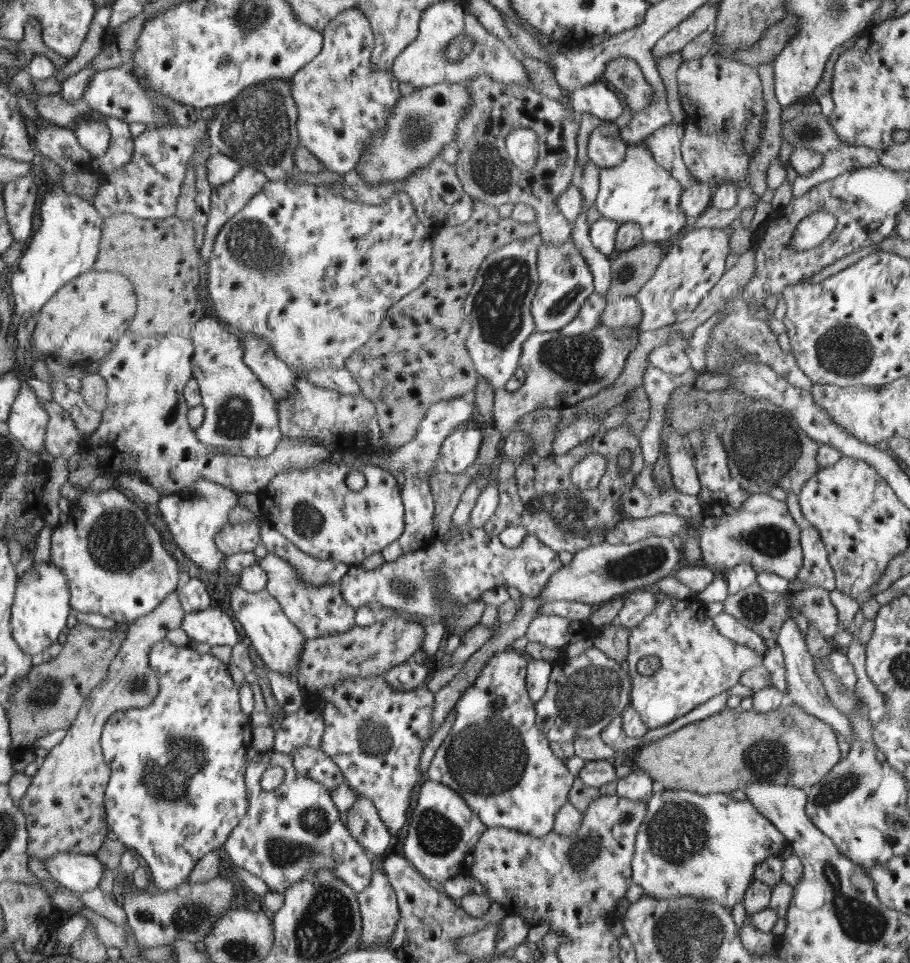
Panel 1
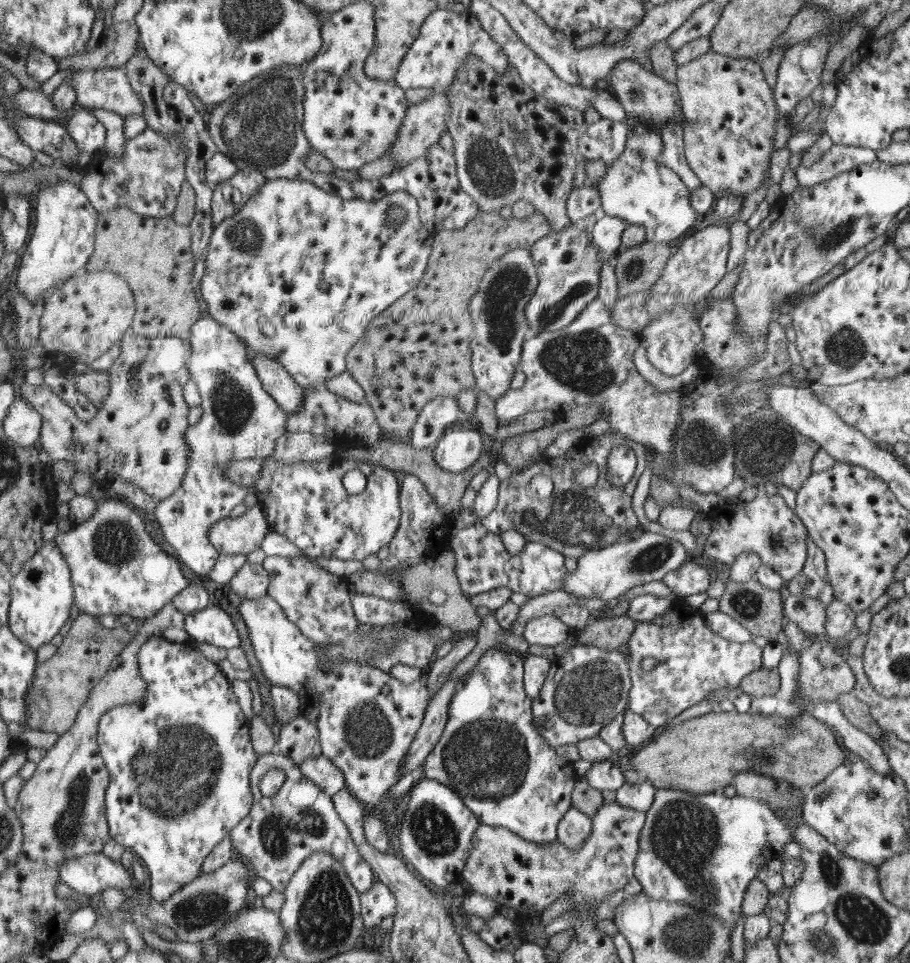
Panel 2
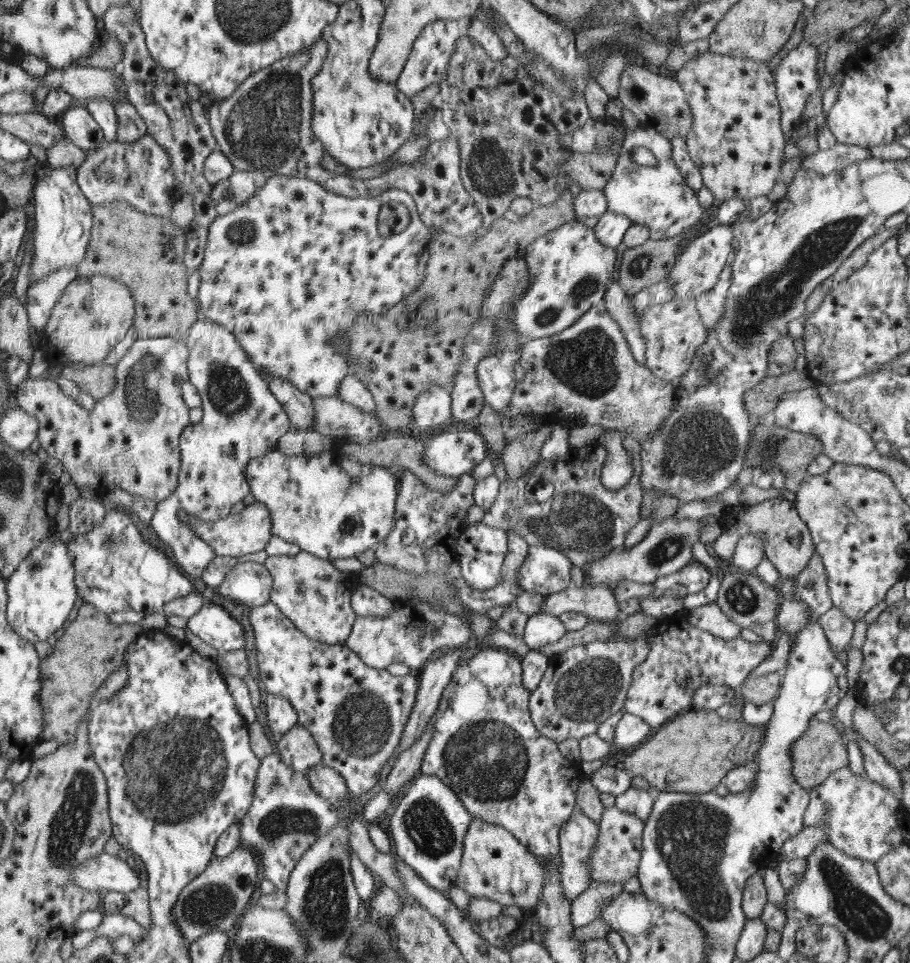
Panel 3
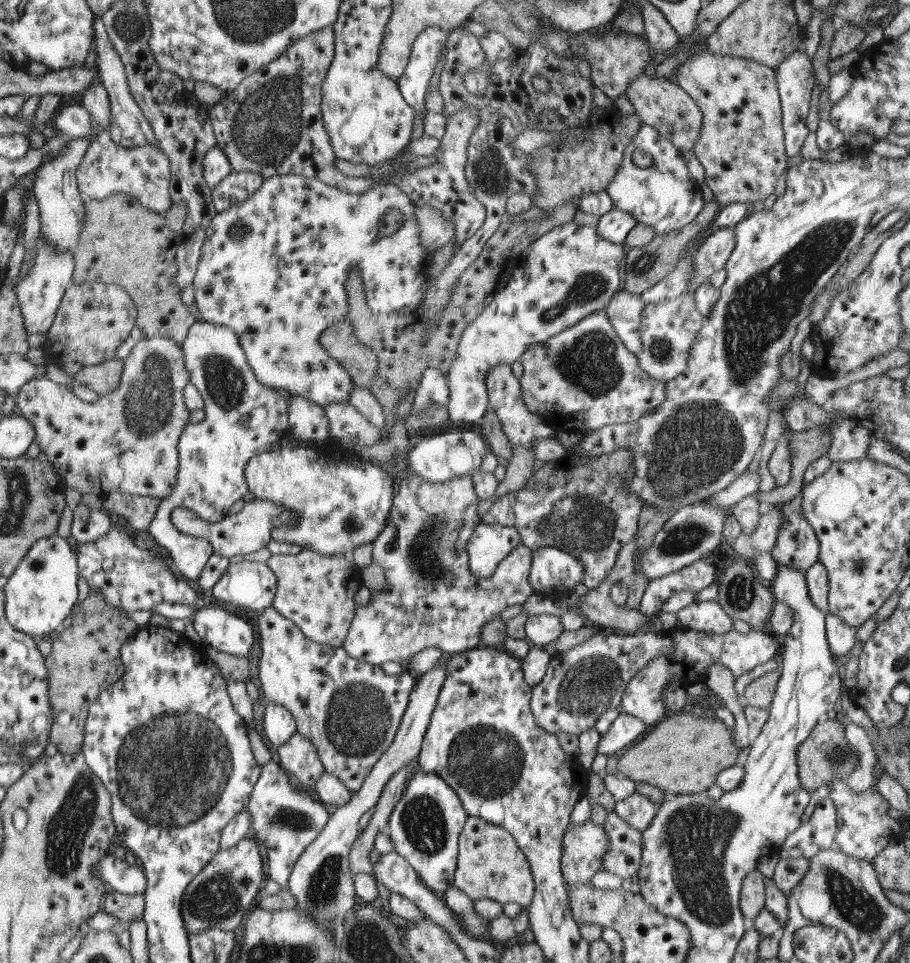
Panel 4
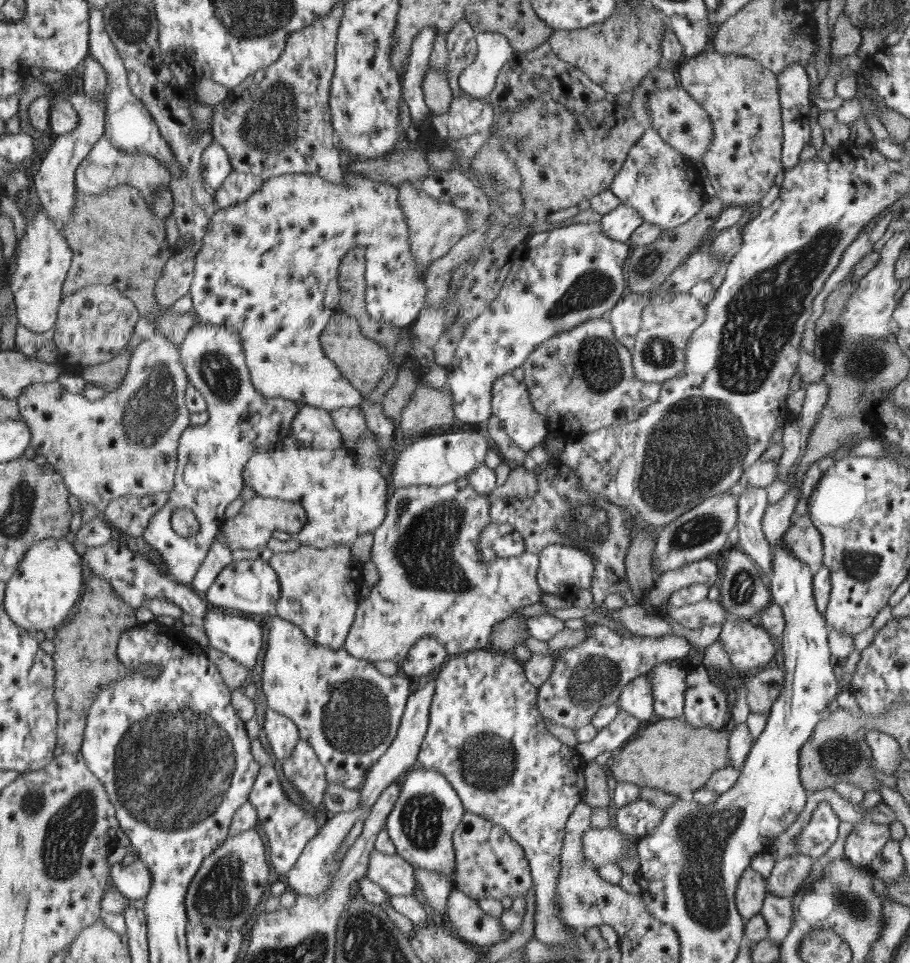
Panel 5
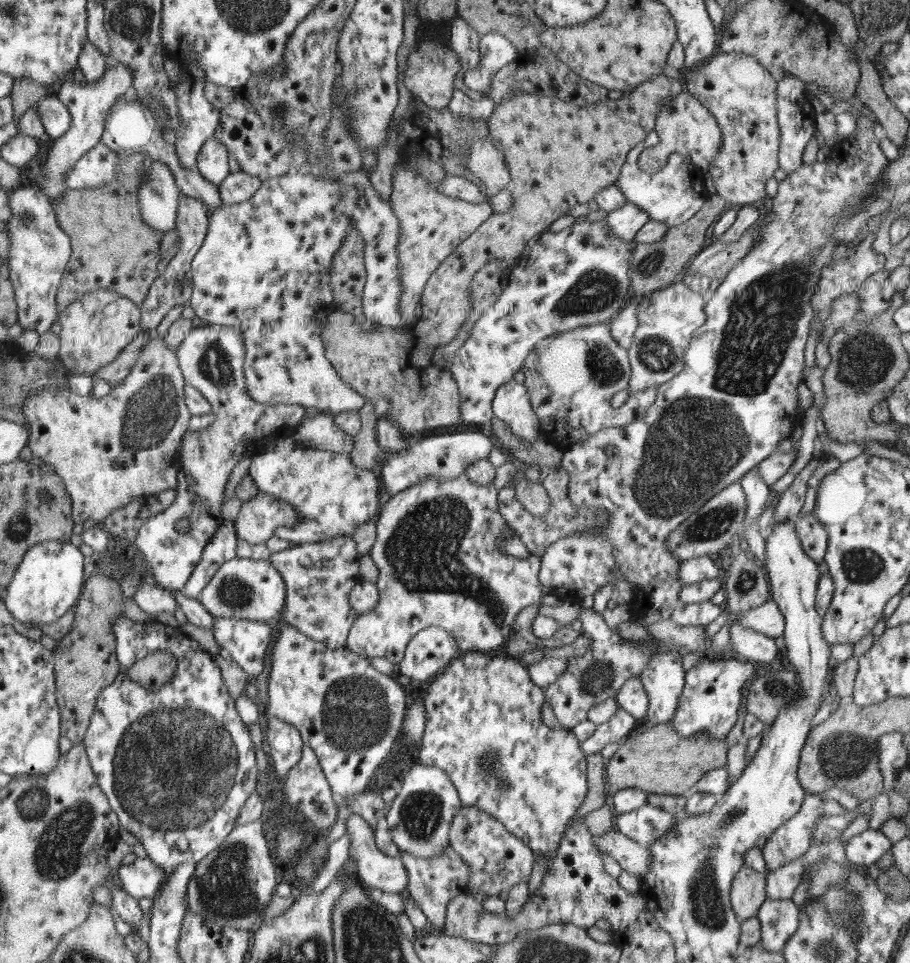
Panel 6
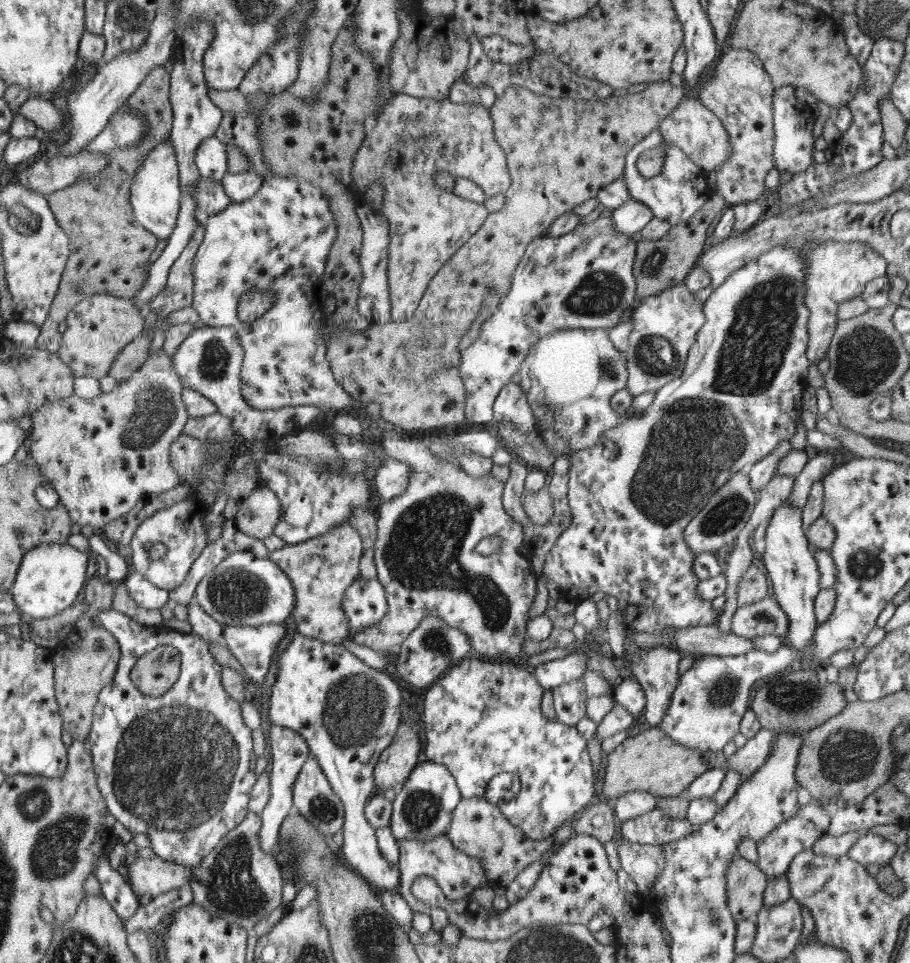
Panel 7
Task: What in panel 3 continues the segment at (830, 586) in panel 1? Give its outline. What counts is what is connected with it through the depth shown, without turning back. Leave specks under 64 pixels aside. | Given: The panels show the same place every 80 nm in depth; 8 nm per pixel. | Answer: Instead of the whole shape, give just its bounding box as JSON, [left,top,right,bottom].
[793,552,833,616]

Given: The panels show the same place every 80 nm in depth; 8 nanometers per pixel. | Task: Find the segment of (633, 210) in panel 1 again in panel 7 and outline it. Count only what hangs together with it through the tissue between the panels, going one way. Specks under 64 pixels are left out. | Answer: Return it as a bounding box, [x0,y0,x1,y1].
[622,130,712,226]

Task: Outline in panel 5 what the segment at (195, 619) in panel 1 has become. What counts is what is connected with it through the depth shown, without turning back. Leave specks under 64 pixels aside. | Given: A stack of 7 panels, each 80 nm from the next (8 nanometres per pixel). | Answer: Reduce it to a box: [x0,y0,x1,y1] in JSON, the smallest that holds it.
[202,610,262,670]

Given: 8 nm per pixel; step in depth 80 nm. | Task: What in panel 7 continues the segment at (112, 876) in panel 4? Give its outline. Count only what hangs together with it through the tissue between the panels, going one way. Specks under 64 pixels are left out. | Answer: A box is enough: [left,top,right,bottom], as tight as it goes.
[128,856,193,898]

